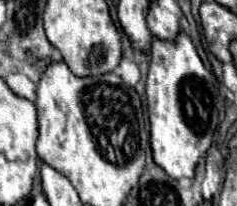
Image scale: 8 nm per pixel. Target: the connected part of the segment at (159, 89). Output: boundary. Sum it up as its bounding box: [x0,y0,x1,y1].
[147,31,219,179]

